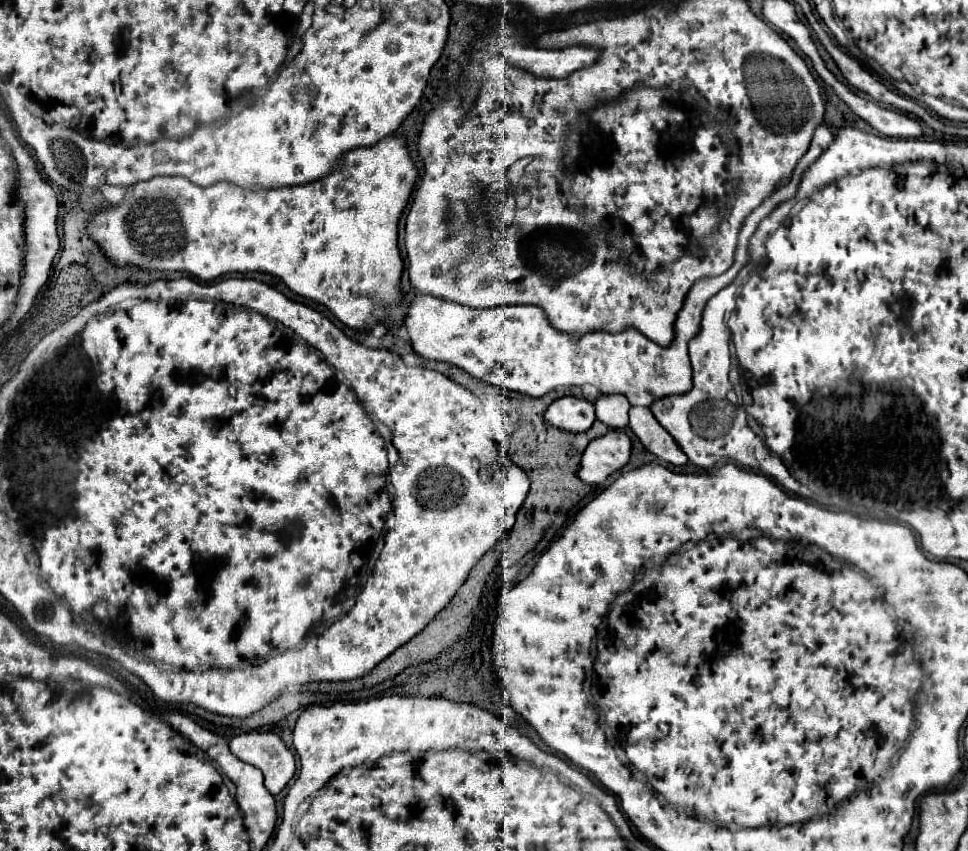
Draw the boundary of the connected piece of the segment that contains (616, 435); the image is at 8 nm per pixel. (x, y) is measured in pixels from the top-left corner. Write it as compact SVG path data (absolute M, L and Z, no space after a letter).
M608 430L586 446L576 476L586 484L602 484L612 472L628 462L630 446L630 438L624 432Z

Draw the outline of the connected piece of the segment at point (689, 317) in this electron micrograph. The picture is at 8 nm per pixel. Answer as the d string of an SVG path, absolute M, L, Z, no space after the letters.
M820 124L816 126L814 130L814 138L812 138L812 144L808 148L808 152L800 158L800 162L796 164L790 180L782 186L778 186L758 208L754 208L754 212L750 212L750 216L742 222L742 228L738 232L738 246L736 246L736 252L734 252L734 264L720 276L710 276L710 278L700 278L692 288L690 292L686 294L686 300L684 300L684 306L682 310L678 312L678 318L674 322L674 340L668 348L664 346L658 346L656 342L648 340L644 334L640 334L636 328L626 328L624 332L618 332L618 334L610 334L610 332L604 332L604 330L598 330L598 332L588 332L584 334L582 338L578 338L574 342L572 336L568 336L566 332L560 332L556 330L548 318L546 318L546 312L538 306L532 306L532 304L520 304L520 306L494 306L494 308L486 308L486 310L480 310L480 308L470 308L470 306L462 306L462 304L456 304L456 302L448 302L448 300L442 300L442 298L436 298L436 296L430 296L430 294L416 294L416 298L410 302L408 306L408 314L406 314L406 328L408 328L408 334L410 334L410 340L412 340L412 348L428 358L428 360L442 360L442 362L448 362L448 364L454 364L462 370L466 370L470 376L482 380L482 382L488 382L488 384L496 384L496 386L502 386L502 388L508 388L508 390L514 390L514 392L520 392L520 394L526 394L526 396L544 396L548 394L550 390L558 388L558 386L584 386L584 384L592 384L596 386L602 394L624 394L628 398L628 402L632 406L650 406L656 398L662 398L666 394L682 394L682 392L688 392L692 388L692 366L690 366L690 360L688 360L688 342L690 342L690 336L694 336L694 332L698 332L698 324L702 320L702 312L706 308L706 302L710 300L710 296L714 296L716 292L720 292L726 284L730 284L730 280L734 280L734 276L738 274L738 270L748 262L748 240L750 236L754 234L758 222L768 216L780 202L784 200L790 200L796 190L798 190L798 180L800 176L804 174L804 170L830 146L830 142L834 140L832 132Z

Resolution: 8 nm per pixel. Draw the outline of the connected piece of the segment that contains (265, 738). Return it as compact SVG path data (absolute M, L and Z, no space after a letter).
M248 732L232 738L230 750L236 758L262 770L264 786L270 794L278 794L286 788L296 770L294 754L286 748L274 732Z

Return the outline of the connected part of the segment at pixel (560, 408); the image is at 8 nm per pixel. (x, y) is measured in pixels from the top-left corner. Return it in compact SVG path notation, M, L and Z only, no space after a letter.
M564 396L554 400L548 406L544 418L552 426L568 432L586 432L596 420L594 406L588 400L574 396Z

